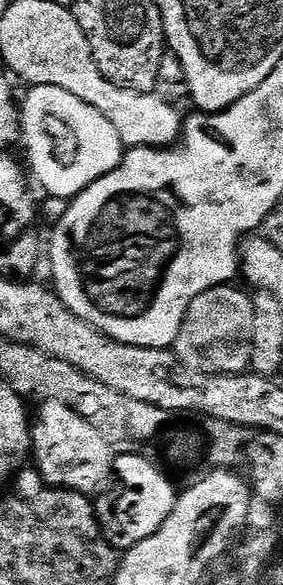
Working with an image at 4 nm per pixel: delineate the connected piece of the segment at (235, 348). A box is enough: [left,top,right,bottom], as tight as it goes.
[173,284,253,373]

